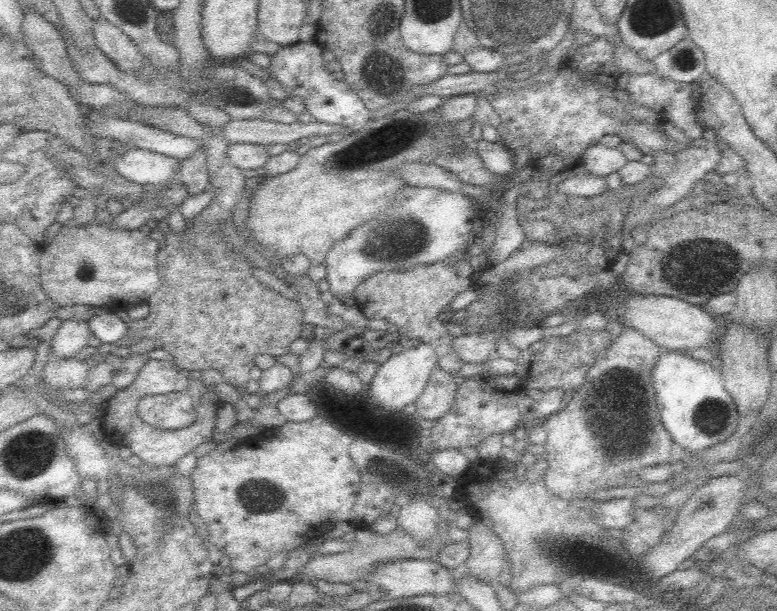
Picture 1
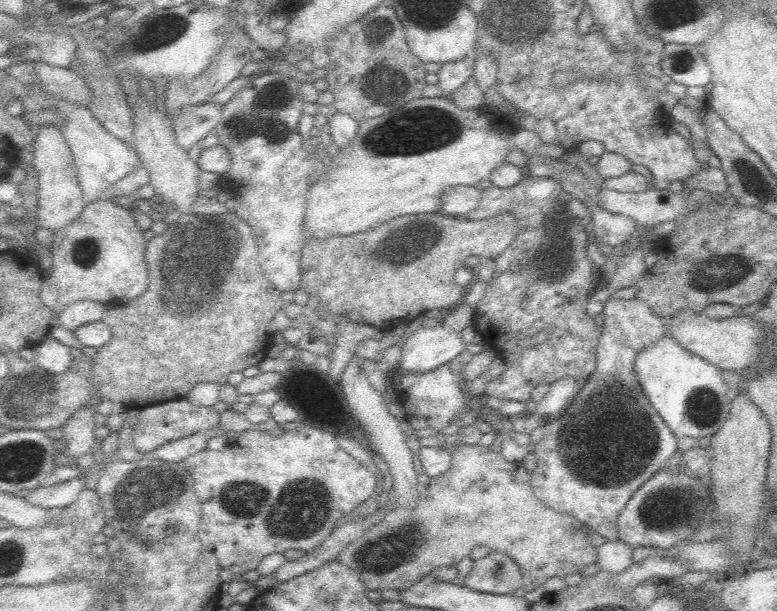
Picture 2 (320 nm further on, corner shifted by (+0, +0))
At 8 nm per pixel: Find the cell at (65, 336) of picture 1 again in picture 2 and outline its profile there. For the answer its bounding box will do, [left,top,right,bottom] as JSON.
[54,300,106,333]

